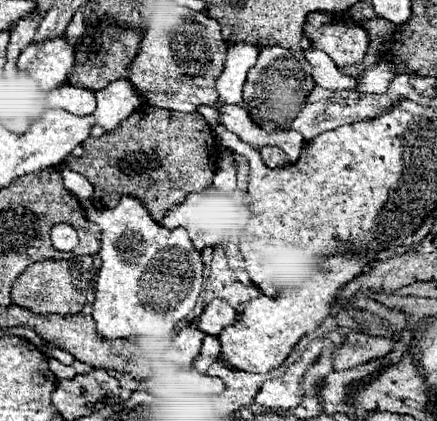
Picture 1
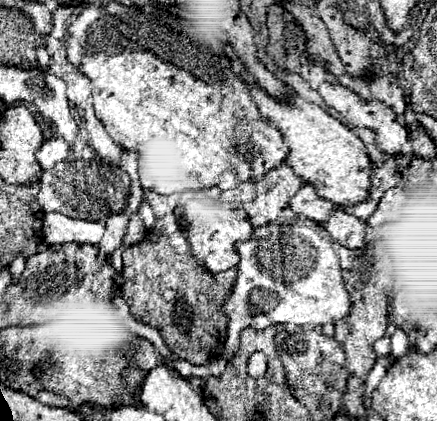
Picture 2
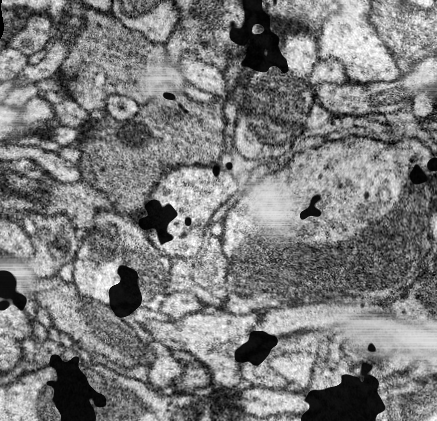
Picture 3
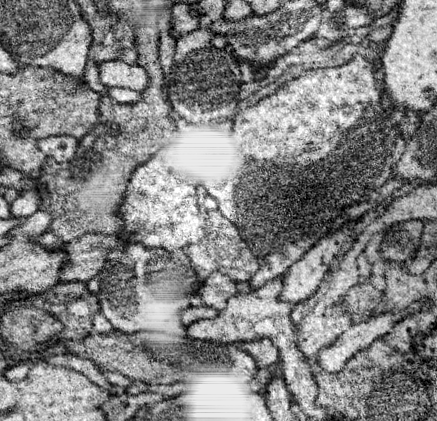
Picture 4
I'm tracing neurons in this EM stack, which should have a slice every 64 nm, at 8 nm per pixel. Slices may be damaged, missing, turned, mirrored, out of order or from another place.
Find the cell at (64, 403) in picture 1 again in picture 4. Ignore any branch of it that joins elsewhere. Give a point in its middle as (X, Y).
(119, 409)

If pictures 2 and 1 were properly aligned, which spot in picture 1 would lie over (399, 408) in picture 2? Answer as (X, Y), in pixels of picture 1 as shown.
(6, 359)

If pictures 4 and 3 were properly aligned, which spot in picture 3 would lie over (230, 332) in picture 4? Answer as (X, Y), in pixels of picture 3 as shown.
(173, 340)

